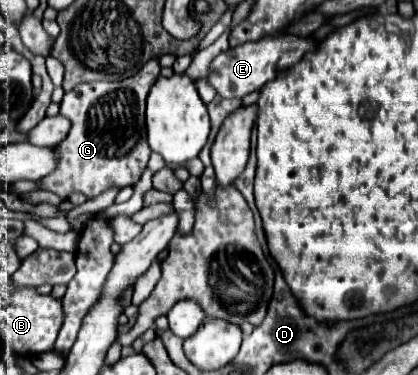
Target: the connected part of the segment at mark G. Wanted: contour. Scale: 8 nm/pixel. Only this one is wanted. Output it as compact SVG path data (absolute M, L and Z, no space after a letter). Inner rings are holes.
M150 60L142 72L128 80L78 84L78 88L66 92L60 104L60 114L66 116L72 126L68 136L54 148L58 160L54 172L38 180L38 186L46 192L58 194L63 200L74 192L82 192L88 200L92 200L110 188L136 184L152 152L146 142L144 108L146 96L158 74L158 60Z

